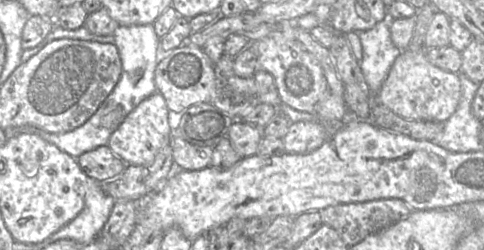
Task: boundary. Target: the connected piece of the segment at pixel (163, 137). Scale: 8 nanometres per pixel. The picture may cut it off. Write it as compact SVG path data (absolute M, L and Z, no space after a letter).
M156 91L140 102L112 133L108 146L127 165L145 165L153 162L158 151L171 143L173 130L172 113L163 95Z

